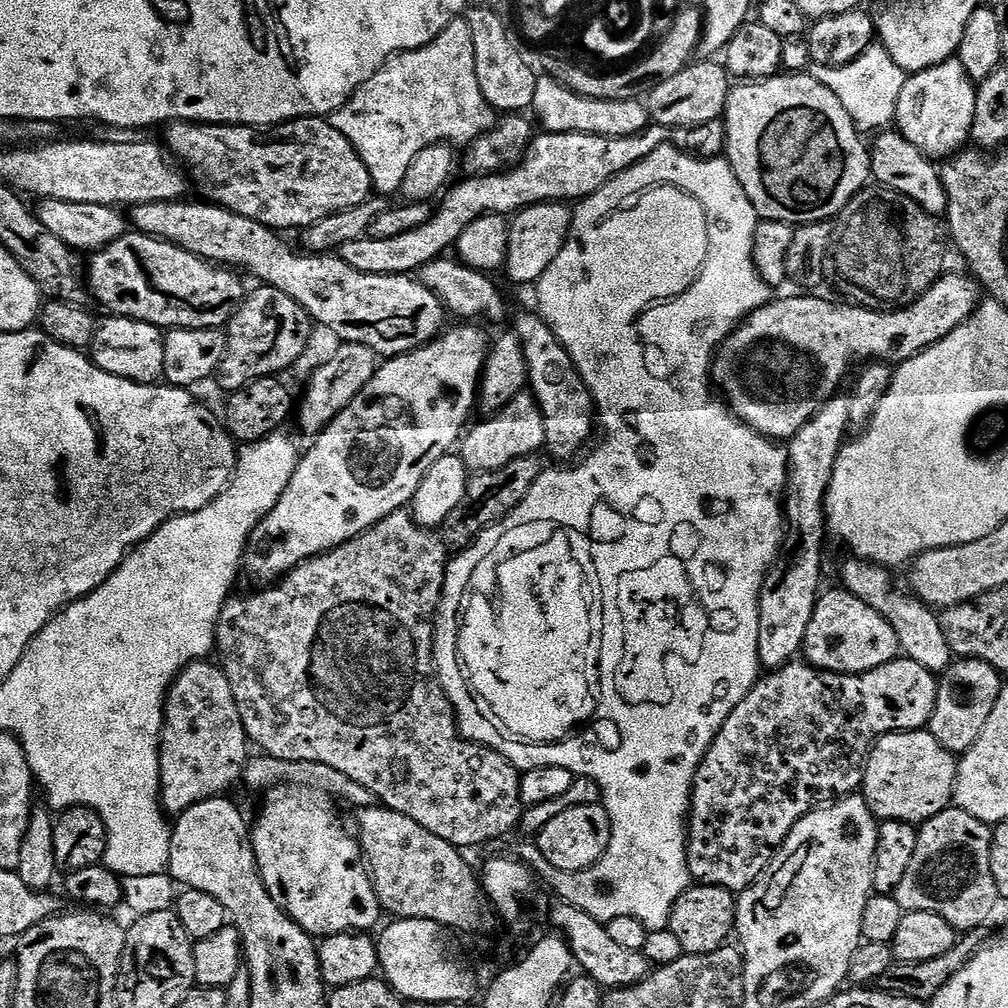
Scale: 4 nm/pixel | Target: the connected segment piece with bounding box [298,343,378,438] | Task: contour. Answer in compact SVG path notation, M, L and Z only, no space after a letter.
M341 343L340 349L313 374L308 382L308 389L304 397L298 400L298 416L300 412L300 428L309 438L315 438L323 432L324 427L332 421L358 394L363 388L376 377L378 357L370 346L361 344Z

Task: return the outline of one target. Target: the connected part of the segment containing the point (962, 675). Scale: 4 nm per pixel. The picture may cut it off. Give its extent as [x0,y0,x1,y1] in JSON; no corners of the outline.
[927,659,1002,754]

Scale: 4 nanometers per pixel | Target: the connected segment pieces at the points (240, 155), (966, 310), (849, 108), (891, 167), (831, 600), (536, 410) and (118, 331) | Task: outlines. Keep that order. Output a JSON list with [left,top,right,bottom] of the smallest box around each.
[[166,116,374,230],[714,274,982,442],[810,42,906,134],[870,130,948,217],[802,586,900,676],[458,391,546,473],[90,315,164,384]]

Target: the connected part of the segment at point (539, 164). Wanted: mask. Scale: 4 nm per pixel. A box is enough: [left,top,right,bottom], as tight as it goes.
[342,119,728,276]

